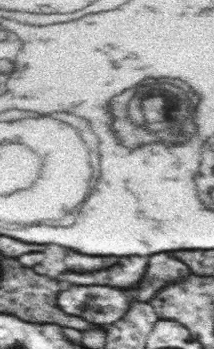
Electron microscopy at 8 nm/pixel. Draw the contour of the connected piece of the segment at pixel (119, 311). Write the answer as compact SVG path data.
M156 254L150 258L150 266L148 266L148 272L142 280L142 286L138 290L130 290L130 292L124 292L124 290L118 290L118 288L108 288L108 286L70 286L66 292L60 294L58 298L58 304L68 312L68 314L76 314L78 318L82 316L82 320L90 320L90 324L112 324L116 320L120 320L124 316L124 312L128 310L128 300L130 296L138 296L142 300L150 300L156 290L160 290L166 282L172 282L180 276L186 276L190 270L186 264L182 264L180 260L168 256L168 254Z

